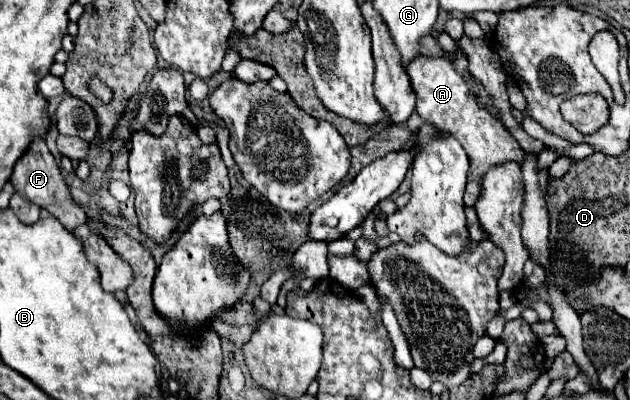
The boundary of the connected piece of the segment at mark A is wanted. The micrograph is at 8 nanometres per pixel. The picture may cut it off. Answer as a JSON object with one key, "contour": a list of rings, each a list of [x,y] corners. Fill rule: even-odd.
{"contour":[[[420,55],[416,57],[416,61],[412,61],[412,65],[408,65],[406,73],[410,75],[414,93],[418,97],[416,101],[418,115],[426,119],[428,123],[432,123],[434,127],[442,131],[450,131],[468,153],[470,171],[468,171],[468,183],[466,183],[466,193],[464,193],[464,205],[472,207],[480,195],[482,175],[498,163],[506,163],[506,161],[520,163],[524,157],[524,151],[520,149],[516,139],[504,129],[504,125],[500,125],[500,121],[496,121],[486,109],[482,109],[476,103],[476,97],[472,95],[464,79],[456,73],[456,69],[452,67],[448,59],[442,59],[442,57],[432,59],[432,57]]]}

